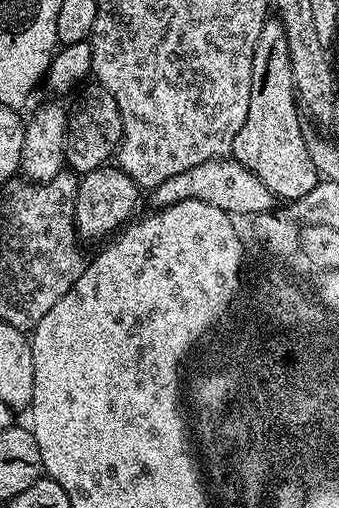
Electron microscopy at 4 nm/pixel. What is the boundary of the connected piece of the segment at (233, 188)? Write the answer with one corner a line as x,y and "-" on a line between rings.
231,159
207,161
198,167
192,167
190,171
184,171
182,175
174,175
174,179
166,179
157,189
151,190
150,197
156,209
165,209
183,201
201,201
210,203
210,207
218,207
229,215
267,213
274,204
270,187
266,187
266,183
262,183
254,171

